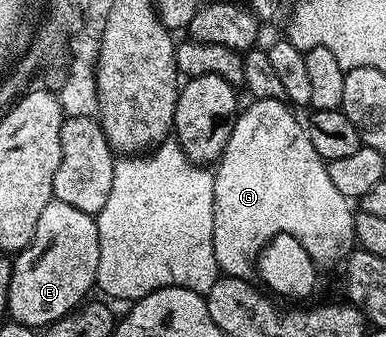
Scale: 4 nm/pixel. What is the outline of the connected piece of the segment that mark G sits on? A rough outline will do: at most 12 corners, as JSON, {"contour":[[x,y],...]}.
{"contour":[[251,101],[214,170],[219,271],[294,236],[315,263],[355,211],[297,113]]}

